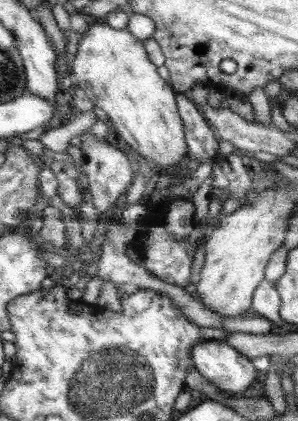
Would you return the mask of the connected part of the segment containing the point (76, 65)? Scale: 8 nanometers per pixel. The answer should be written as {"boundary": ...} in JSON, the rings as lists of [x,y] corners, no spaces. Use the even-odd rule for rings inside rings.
{"boundary":[[[91,21],[87,23],[87,26],[90,26],[90,33],[79,40],[75,59],[73,60],[72,74],[75,74],[76,78],[80,81],[79,87],[84,90],[86,96],[92,100],[96,107],[102,108],[102,110],[106,112],[111,124],[116,127],[118,134],[122,137],[122,139],[124,139],[124,142],[126,142],[126,144],[140,156],[140,158],[145,158],[152,166],[158,166],[158,168],[162,170],[164,176],[176,176],[176,174],[172,173],[175,172],[176,168],[178,168],[179,172],[182,172],[180,168],[184,167],[188,158],[188,144],[186,143],[186,139],[184,139],[184,136],[186,136],[184,133],[184,123],[182,123],[182,119],[180,118],[177,109],[177,92],[169,85],[168,81],[165,81],[162,77],[160,77],[158,71],[156,71],[157,67],[150,61],[150,59],[148,59],[148,49],[145,46],[145,42],[134,38],[128,29],[113,29],[106,22],[93,23]]]}

